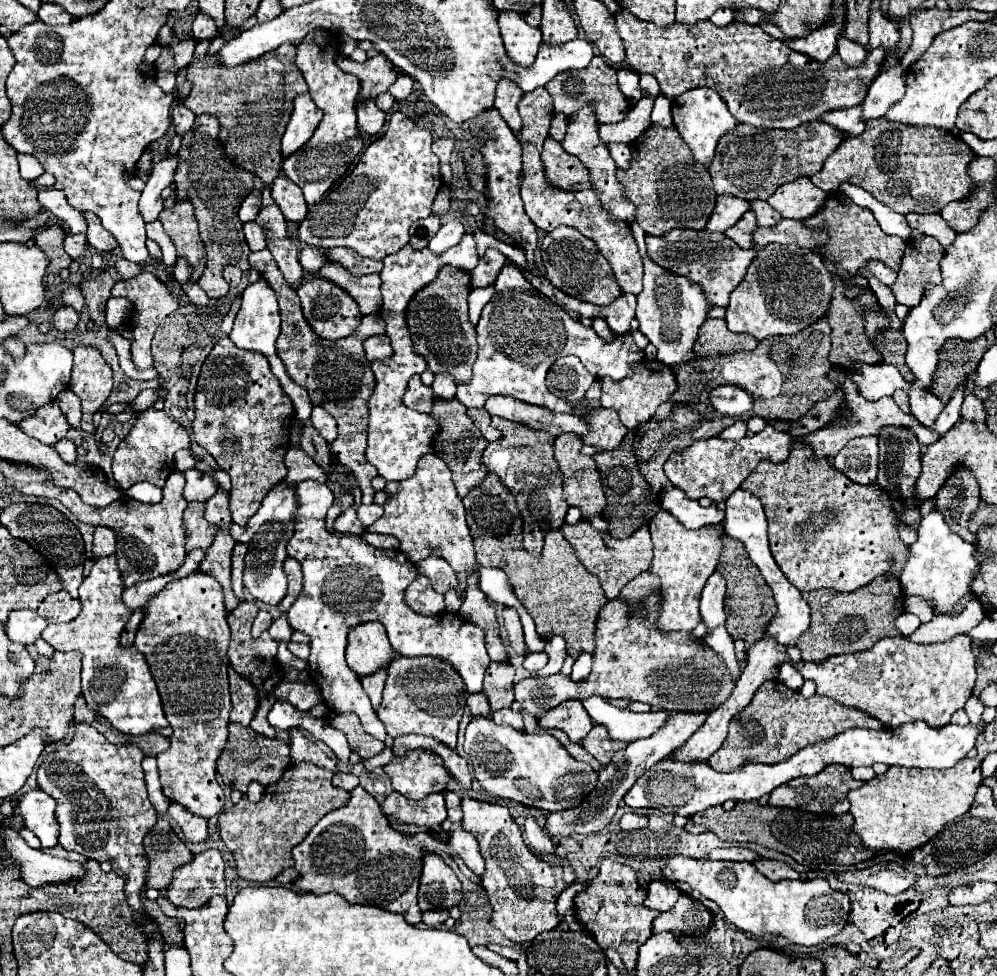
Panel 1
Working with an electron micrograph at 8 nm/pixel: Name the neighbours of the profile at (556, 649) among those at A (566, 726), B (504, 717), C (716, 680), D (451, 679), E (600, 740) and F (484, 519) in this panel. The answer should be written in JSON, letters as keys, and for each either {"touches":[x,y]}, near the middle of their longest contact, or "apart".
{"A":"apart","B":"apart","C":{"touches":[551,674]},"D":"apart","E":"apart","F":{"touches":[563,639]}}

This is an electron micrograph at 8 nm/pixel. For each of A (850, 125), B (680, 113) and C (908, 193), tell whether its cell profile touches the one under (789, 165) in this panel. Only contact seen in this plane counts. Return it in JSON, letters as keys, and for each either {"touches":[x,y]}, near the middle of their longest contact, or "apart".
{"A":{"touches":[833,128]},"B":{"touches":[717,144]},"C":{"touches":[826,159]}}

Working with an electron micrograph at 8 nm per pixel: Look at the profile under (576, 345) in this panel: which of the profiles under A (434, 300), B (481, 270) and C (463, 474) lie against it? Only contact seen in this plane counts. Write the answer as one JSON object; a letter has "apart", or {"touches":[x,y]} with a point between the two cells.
{"A":{"touches":[475,358]},"B":{"touches":[499,272]},"C":{"touches":[461,402]}}

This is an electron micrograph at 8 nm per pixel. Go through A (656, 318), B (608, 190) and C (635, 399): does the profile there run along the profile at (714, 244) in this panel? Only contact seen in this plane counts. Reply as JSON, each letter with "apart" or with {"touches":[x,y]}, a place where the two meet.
{"A":{"touches":[676,273]},"B":"apart","C":"apart"}

